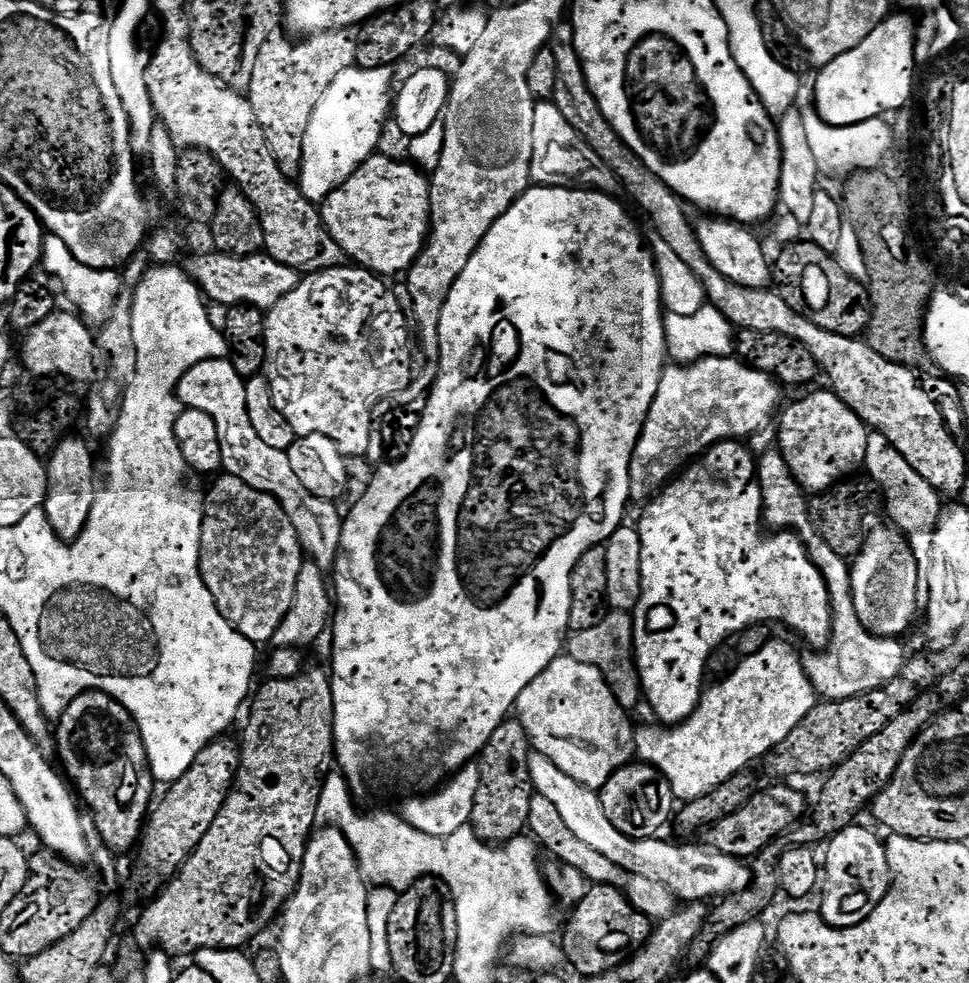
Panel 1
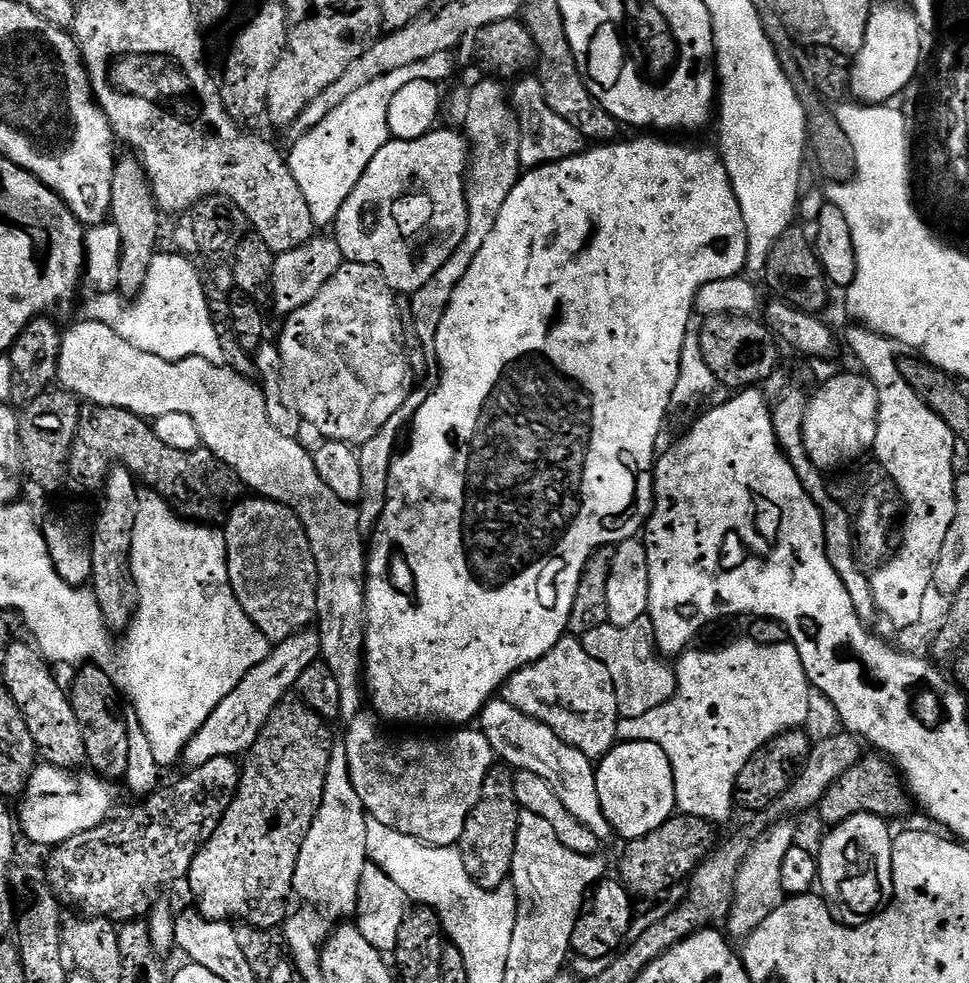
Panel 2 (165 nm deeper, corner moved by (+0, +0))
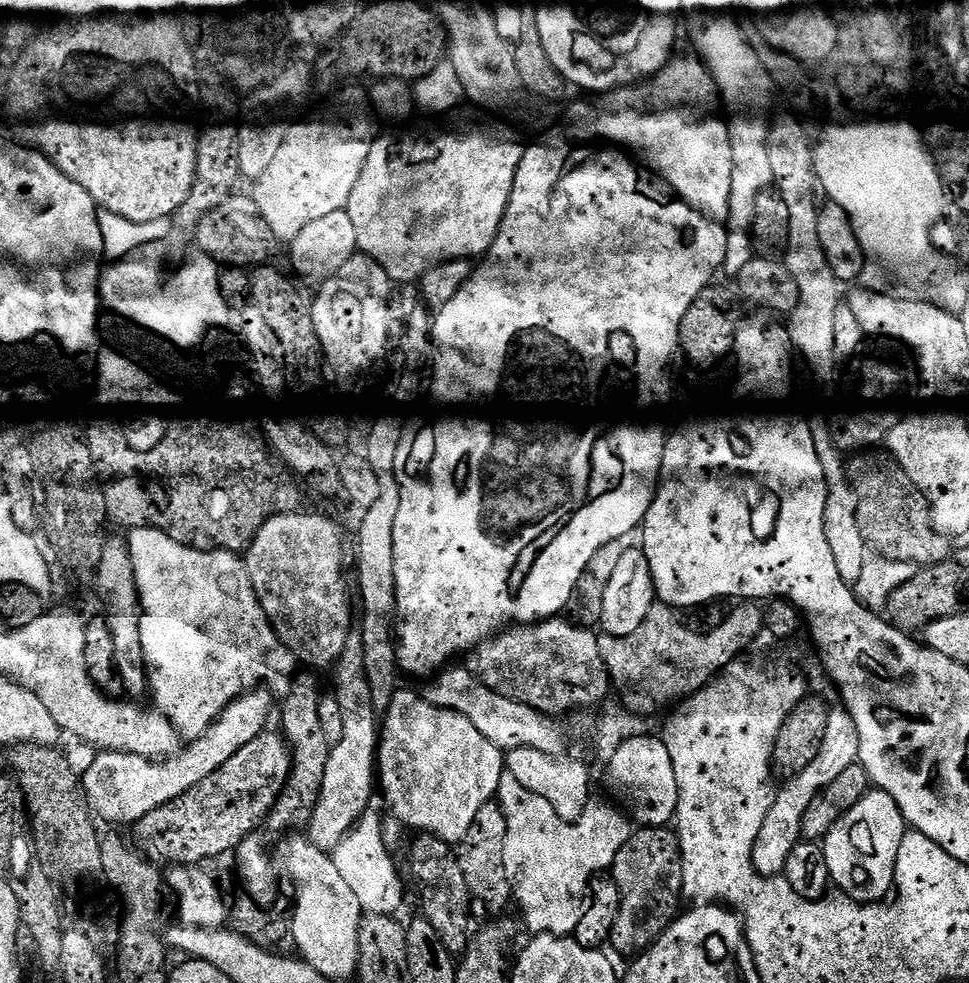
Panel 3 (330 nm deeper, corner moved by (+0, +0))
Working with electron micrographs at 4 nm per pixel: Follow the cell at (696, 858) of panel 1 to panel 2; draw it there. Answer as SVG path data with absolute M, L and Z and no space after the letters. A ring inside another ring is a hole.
M502 698L488 701L479 714L478 728L490 742L493 753L505 760L501 760L505 765L521 772L538 774L538 778L546 778L554 794L562 798L562 806L566 806L566 810L570 810L570 814L574 814L574 818L578 818L578 822L586 826L590 834L597 836L601 842L613 839L610 822L606 822L606 814L602 814L602 802L598 802L596 764L582 754L582 750L562 742L562 738L558 738L550 726L522 714L522 710L510 706L510 702Z

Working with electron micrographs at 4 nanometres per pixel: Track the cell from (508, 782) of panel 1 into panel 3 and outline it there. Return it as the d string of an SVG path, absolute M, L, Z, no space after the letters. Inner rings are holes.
M493 802L482 806L482 810L478 810L478 818L474 826L455 849L456 861L462 870L462 878L466 878L468 893L479 907L481 904L488 912L500 912L514 900L512 887L506 874L505 842L506 818L502 814L499 803Z

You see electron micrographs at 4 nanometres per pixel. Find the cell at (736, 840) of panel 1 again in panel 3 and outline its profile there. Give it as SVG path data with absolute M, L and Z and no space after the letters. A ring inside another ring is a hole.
M671 827L640 828L618 850L616 861L611 866L611 879L616 881L620 895L618 918L614 930L608 935L608 944L620 956L635 958L648 951L656 939L671 926L678 909L668 904L668 888L680 884L682 854L680 839Z

